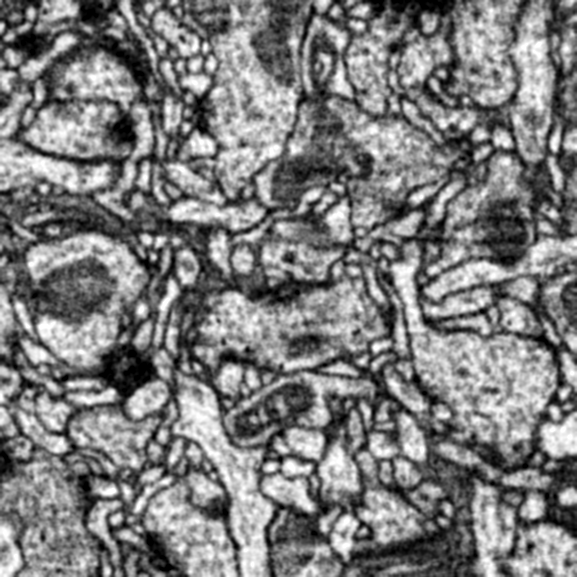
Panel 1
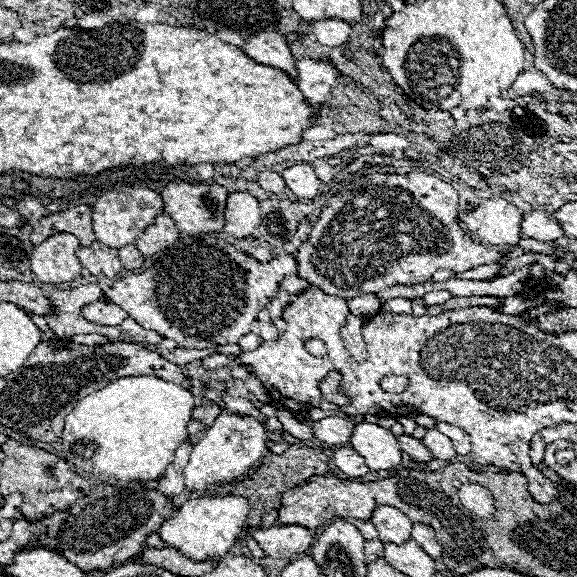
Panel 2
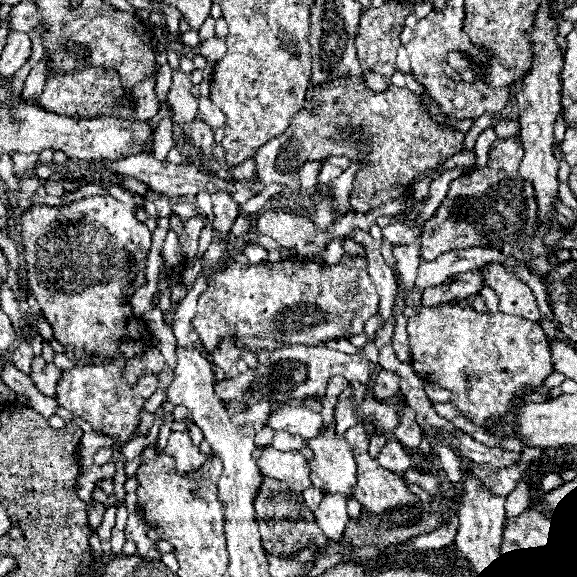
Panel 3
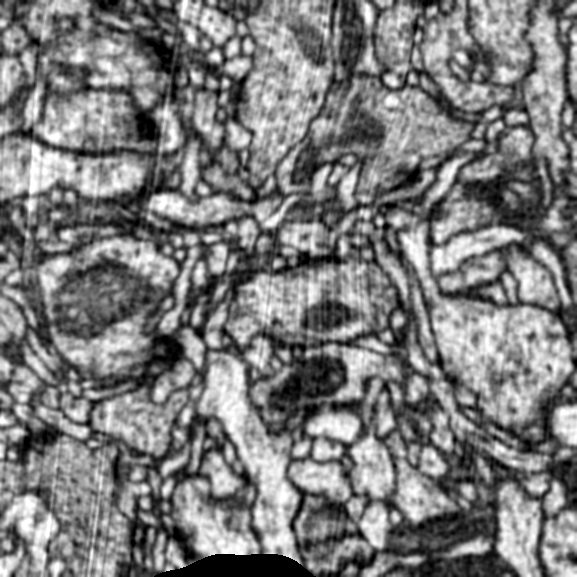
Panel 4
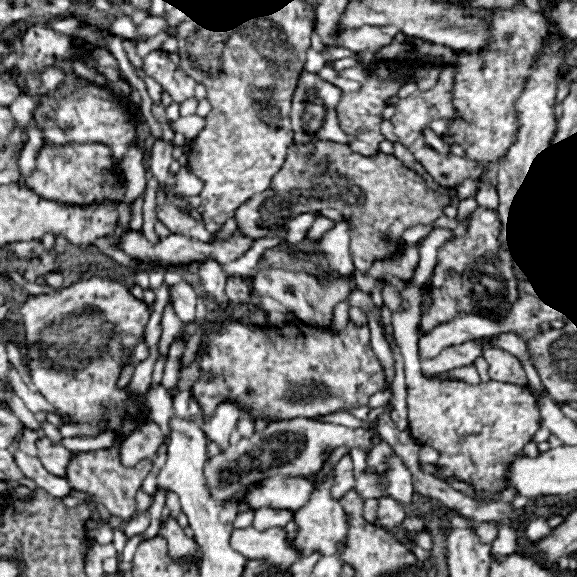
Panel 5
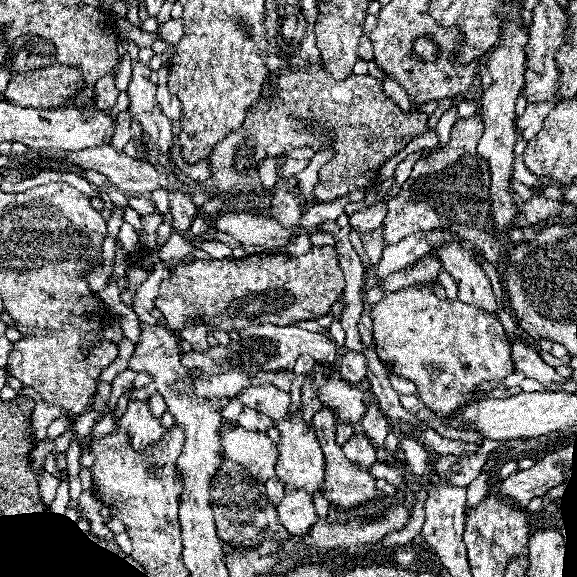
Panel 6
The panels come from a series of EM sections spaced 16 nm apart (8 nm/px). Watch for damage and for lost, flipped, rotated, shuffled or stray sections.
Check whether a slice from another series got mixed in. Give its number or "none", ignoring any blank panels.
2

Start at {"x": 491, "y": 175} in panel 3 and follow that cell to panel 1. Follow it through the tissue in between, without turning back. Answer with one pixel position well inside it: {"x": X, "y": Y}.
{"x": 494, "y": 220}

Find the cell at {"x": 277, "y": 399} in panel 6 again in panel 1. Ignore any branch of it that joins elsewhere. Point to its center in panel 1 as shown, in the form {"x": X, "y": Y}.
{"x": 311, "y": 445}

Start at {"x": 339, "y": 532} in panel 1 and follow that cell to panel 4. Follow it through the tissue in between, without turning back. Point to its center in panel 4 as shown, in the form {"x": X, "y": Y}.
{"x": 375, "y": 526}

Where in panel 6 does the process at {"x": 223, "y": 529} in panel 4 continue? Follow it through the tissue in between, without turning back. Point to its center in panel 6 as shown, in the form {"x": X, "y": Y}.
{"x": 143, "y": 491}

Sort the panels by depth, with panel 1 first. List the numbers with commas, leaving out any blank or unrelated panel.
1, 5, 4, 3, 6

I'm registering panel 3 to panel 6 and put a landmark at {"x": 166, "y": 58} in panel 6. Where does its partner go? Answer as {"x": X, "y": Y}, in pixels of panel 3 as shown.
{"x": 209, "y": 72}

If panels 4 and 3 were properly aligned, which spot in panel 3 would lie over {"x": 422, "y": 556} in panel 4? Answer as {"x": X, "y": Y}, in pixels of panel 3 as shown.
{"x": 377, "y": 548}

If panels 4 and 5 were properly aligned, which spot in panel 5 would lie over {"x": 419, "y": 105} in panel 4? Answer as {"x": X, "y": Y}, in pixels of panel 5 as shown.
{"x": 395, "y": 171}

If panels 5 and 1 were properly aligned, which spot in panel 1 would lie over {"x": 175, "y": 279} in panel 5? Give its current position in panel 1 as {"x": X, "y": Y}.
{"x": 181, "y": 243}

